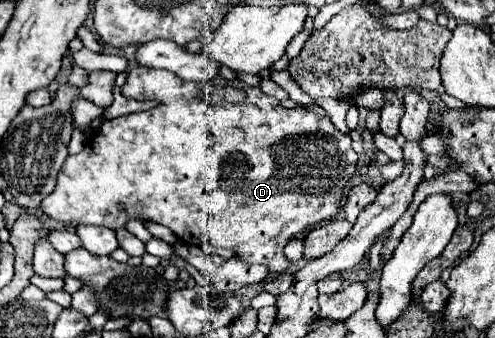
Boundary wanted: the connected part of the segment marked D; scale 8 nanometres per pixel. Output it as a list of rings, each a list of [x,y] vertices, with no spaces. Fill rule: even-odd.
[[[138,66],[134,70],[126,72],[126,84],[120,88],[120,92],[126,98],[134,98],[134,100],[156,100],[158,106],[146,112],[136,112],[136,114],[128,114],[128,116],[120,116],[114,120],[104,122],[104,126],[94,134],[94,138],[86,140],[86,146],[82,152],[70,156],[64,162],[64,170],[60,170],[60,178],[58,178],[58,186],[52,194],[48,194],[48,198],[44,198],[44,202],[40,204],[40,208],[52,218],[52,214],[58,214],[58,222],[66,224],[66,226],[106,226],[106,228],[122,228],[126,224],[128,218],[140,218],[140,220],[148,220],[148,222],[156,222],[162,226],[168,226],[180,240],[188,242],[188,244],[198,244],[198,246],[216,246],[216,248],[228,248],[232,250],[238,258],[244,258],[244,262],[250,264],[266,264],[270,268],[270,272],[280,272],[280,270],[288,270],[290,262],[284,256],[284,246],[288,244],[290,238],[294,238],[298,232],[302,232],[304,228],[318,224],[320,220],[332,220],[340,208],[342,208],[342,190],[348,184],[348,180],[356,174],[356,164],[358,164],[358,154],[352,150],[352,138],[342,134],[340,130],[336,130],[330,122],[330,118],[320,118],[314,112],[300,112],[300,110],[290,110],[280,106],[280,102],[276,102],[276,98],[266,96],[260,88],[250,88],[244,84],[236,84],[234,88],[240,88],[246,94],[244,102],[224,102],[224,104],[210,104],[206,102],[200,94],[208,88],[208,86],[220,86],[220,78],[214,80],[212,84],[192,84],[192,82],[180,82],[172,72],[168,70],[152,70],[152,68],[144,68]],[[119,204],[124,205],[124,209],[119,208]]]

